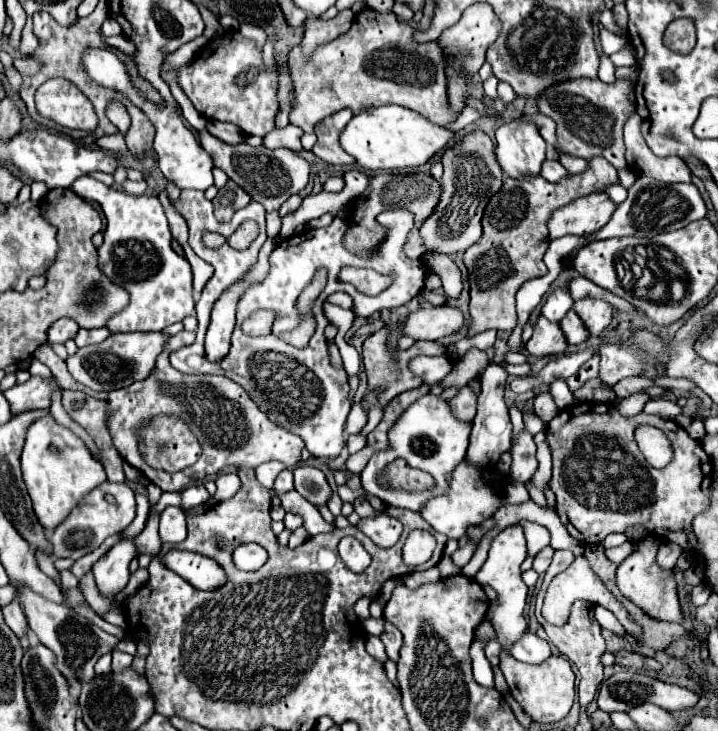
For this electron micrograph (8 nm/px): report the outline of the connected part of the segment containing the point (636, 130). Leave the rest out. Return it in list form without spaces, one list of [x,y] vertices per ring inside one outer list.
[[[634,112],[623,128],[626,161],[630,170],[634,174],[650,176],[660,182],[690,182],[692,172],[682,158],[678,158],[678,156],[660,158],[648,148],[648,144],[642,138],[641,123],[640,116]]]

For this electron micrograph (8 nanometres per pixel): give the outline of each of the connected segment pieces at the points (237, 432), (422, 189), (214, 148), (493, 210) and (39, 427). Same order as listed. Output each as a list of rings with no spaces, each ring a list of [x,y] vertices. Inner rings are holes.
[[[186,330],[172,336],[168,340],[164,352],[158,356],[156,368],[152,370],[152,374],[146,380],[138,382],[138,388],[128,386],[124,390],[112,390],[112,392],[90,392],[86,386],[76,382],[70,376],[66,362],[62,358],[58,358],[48,344],[42,344],[34,352],[34,358],[44,362],[52,370],[60,388],[80,390],[80,392],[94,396],[98,400],[104,400],[108,404],[108,430],[110,430],[112,442],[116,444],[116,450],[130,466],[138,468],[150,482],[160,486],[162,492],[180,492],[186,486],[198,482],[198,478],[202,480],[206,476],[214,476],[224,470],[234,470],[236,466],[242,466],[242,464],[256,468],[262,462],[280,460],[288,468],[294,468],[300,462],[304,442],[296,434],[272,424],[268,420],[268,416],[258,410],[258,406],[250,400],[250,396],[244,392],[244,388],[240,384],[232,382],[226,376],[194,376],[194,374],[182,374],[176,368],[172,368],[172,364],[168,360],[170,352],[178,350],[182,344],[192,344],[195,336],[194,332],[186,332]],[[154,414],[174,414],[174,416],[186,420],[186,424],[192,428],[192,432],[198,436],[198,440],[202,444],[202,454],[196,464],[170,474],[164,470],[154,470],[152,466],[148,466],[144,462],[144,458],[138,452],[138,440],[134,436],[134,430],[140,424],[144,424],[148,418],[152,418]]]
[[[418,172],[418,174],[378,174],[378,176],[372,176],[366,192],[360,198],[348,202],[348,206],[346,206],[348,232],[344,236],[344,246],[348,250],[356,252],[358,256],[374,252],[376,244],[380,244],[380,236],[384,236],[384,228],[380,228],[380,224],[376,222],[376,214],[380,214],[380,212],[384,212],[388,208],[408,206],[408,209],[416,218],[416,224],[414,224],[414,230],[408,236],[406,254],[410,258],[422,258],[424,254],[428,254],[428,248],[424,248],[424,242],[420,238],[420,226],[434,212],[438,200],[440,200],[440,182],[436,178],[432,178],[428,172]]]
[[[200,132],[200,144],[212,156],[214,166],[224,170],[230,180],[234,180],[240,188],[244,188],[250,194],[250,198],[260,202],[268,212],[278,210],[282,202],[286,202],[292,194],[298,194],[300,190],[304,190],[308,184],[310,164],[288,148],[268,150],[264,146],[254,148],[250,144],[232,146],[218,140],[210,132]]]
[[[592,158],[588,168],[580,174],[552,184],[542,176],[532,176],[528,180],[506,178],[500,194],[492,196],[484,210],[482,238],[470,246],[464,254],[464,264],[470,270],[470,328],[468,338],[484,330],[514,330],[518,324],[514,296],[520,286],[532,278],[544,276],[546,264],[542,260],[548,248],[548,216],[556,208],[570,204],[576,198],[588,196],[592,192],[604,192],[608,186],[618,184],[618,172],[604,158]]]
[[[46,416],[36,420],[26,432],[26,444],[22,450],[22,478],[32,498],[36,518],[46,530],[54,530],[90,490],[106,480],[106,472],[104,466],[92,458],[78,436],[60,426],[52,416]]]

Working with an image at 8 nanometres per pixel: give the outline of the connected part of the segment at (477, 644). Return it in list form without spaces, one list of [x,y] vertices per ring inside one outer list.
[[[474,640],[472,648],[470,648],[470,658],[472,658],[472,664],[474,664],[474,678],[482,686],[494,686],[492,666],[484,656],[484,646],[486,646],[486,642]]]

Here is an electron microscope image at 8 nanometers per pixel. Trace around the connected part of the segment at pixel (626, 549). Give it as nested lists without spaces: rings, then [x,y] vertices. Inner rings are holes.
[[[624,542],[622,546],[618,546],[618,548],[606,548],[604,552],[606,552],[606,556],[608,556],[612,562],[620,564],[632,550],[634,550],[634,544],[632,544],[632,542]]]

